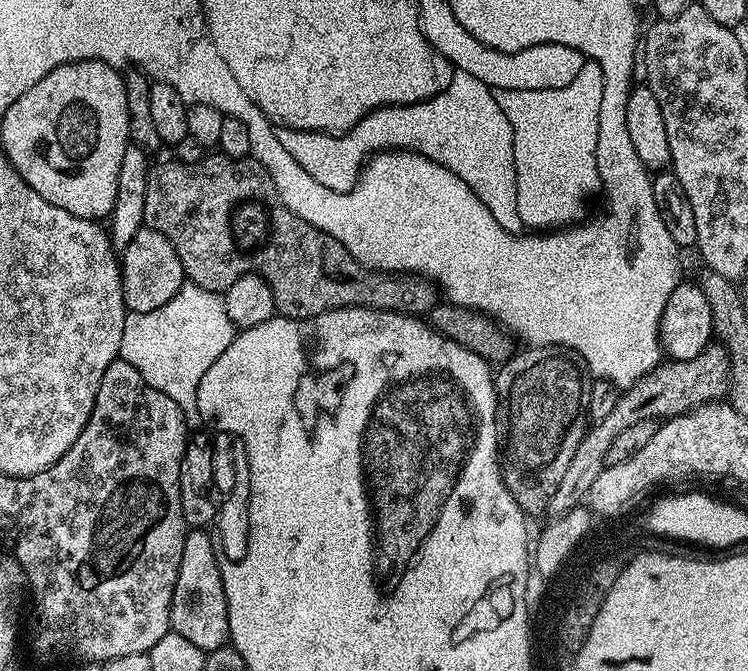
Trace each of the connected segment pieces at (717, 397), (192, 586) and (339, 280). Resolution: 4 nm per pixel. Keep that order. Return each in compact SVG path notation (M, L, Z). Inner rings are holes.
M713 342L706 350L702 350L702 354L698 354L698 358L662 362L653 372L647 372L638 382L623 389L623 392L617 395L616 405L610 414L603 420L593 423L585 432L582 442L578 444L578 450L574 450L574 458L570 458L570 466L566 469L562 482L558 482L558 490L554 490L550 498L547 511L552 514L563 514L585 503L590 486L594 486L594 478L598 478L598 474L602 474L602 470L606 467L606 453L610 450L610 445L614 443L614 438L618 438L618 434L622 434L622 430L626 430L626 426L634 426L634 422L639 420L663 422L669 420L671 416L681 416L703 404L723 401L728 395L729 378L728 351L719 342Z
M188 530L182 542L182 566L178 566L178 582L174 582L174 598L170 602L171 631L194 642L205 654L225 647L228 638L226 594L220 573L221 557L217 541L204 530Z
M206 154L198 162L190 162L189 164L175 158L169 160L169 164L160 164L157 168L155 165L148 173L144 223L147 227L158 230L158 234L162 234L166 238L166 242L170 242L170 246L174 246L174 254L178 254L178 258L182 262L182 270L187 283L202 286L202 290L223 294L228 291L230 286L234 286L234 282L238 282L238 278L242 278L247 272L255 272L257 276L261 276L270 286L270 290L274 294L277 313L281 316L289 316L295 320L314 318L318 314L329 312L335 308L377 308L383 312L406 312L409 316L423 317L431 308L436 307L438 303L438 288L428 277L419 274L397 274L394 272L381 272L375 268L365 268L364 265L359 264L348 253L346 246L342 242L330 238L330 234L318 230L318 226L310 226L310 222L298 218L298 214L294 214L281 202L270 174L266 174L266 170L258 161L251 158L230 158L223 154Z

